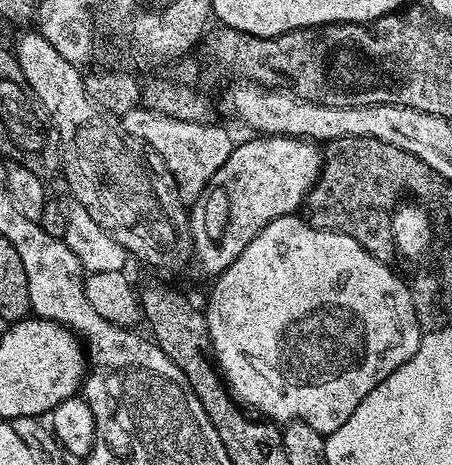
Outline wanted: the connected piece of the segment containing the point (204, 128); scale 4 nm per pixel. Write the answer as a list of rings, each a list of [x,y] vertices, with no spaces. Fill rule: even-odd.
[[[144,107],[127,112],[123,116],[123,124],[127,132],[151,146],[165,160],[167,167],[173,172],[179,195],[186,203],[197,200],[215,171],[219,171],[223,163],[227,163],[235,144],[235,138],[221,125],[203,121],[176,121]]]

